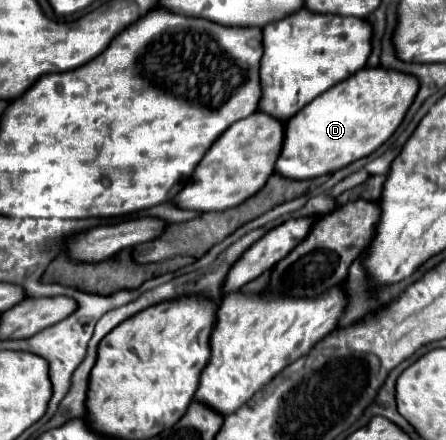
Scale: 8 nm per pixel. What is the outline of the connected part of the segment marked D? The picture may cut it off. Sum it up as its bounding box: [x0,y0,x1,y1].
[275,68,419,180]

